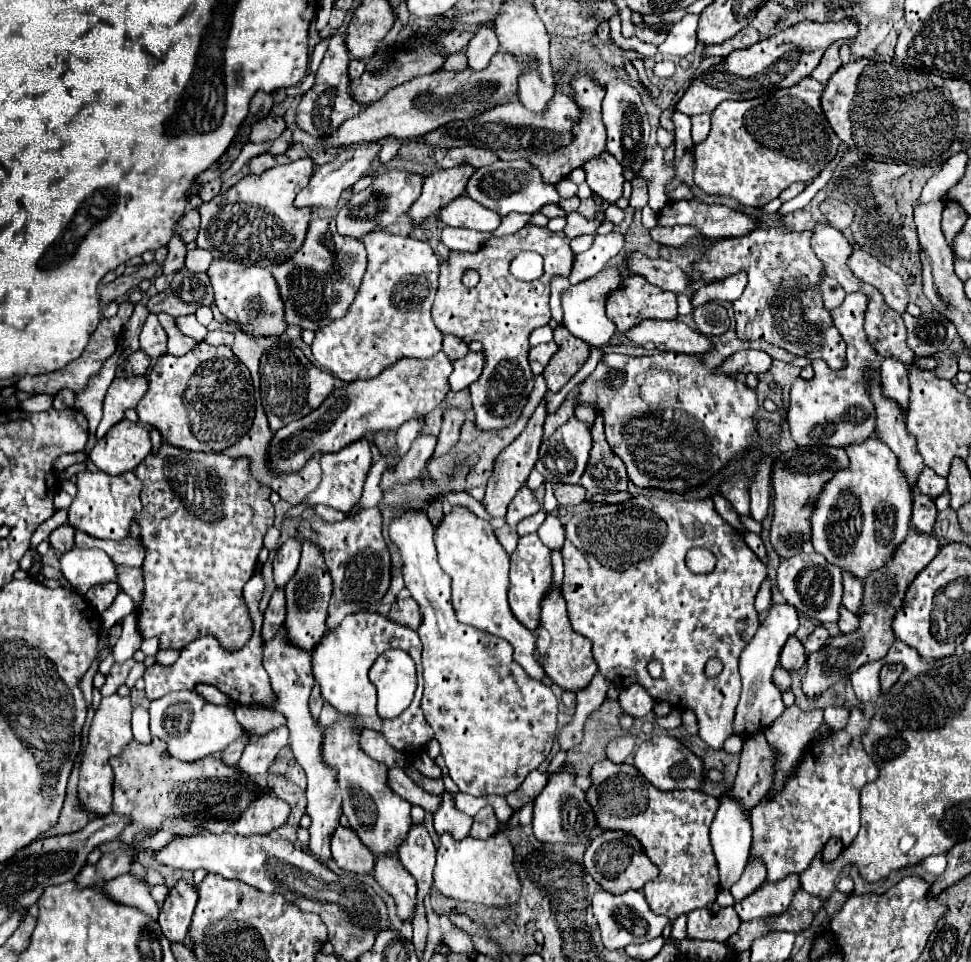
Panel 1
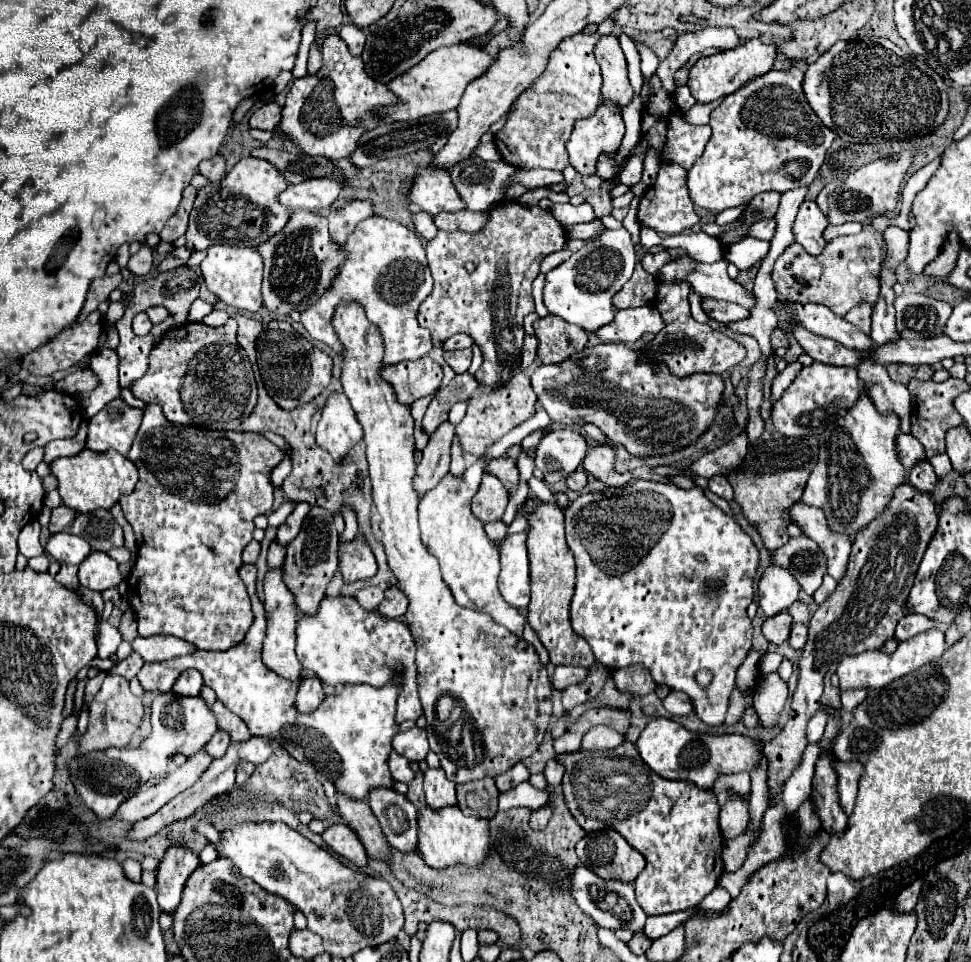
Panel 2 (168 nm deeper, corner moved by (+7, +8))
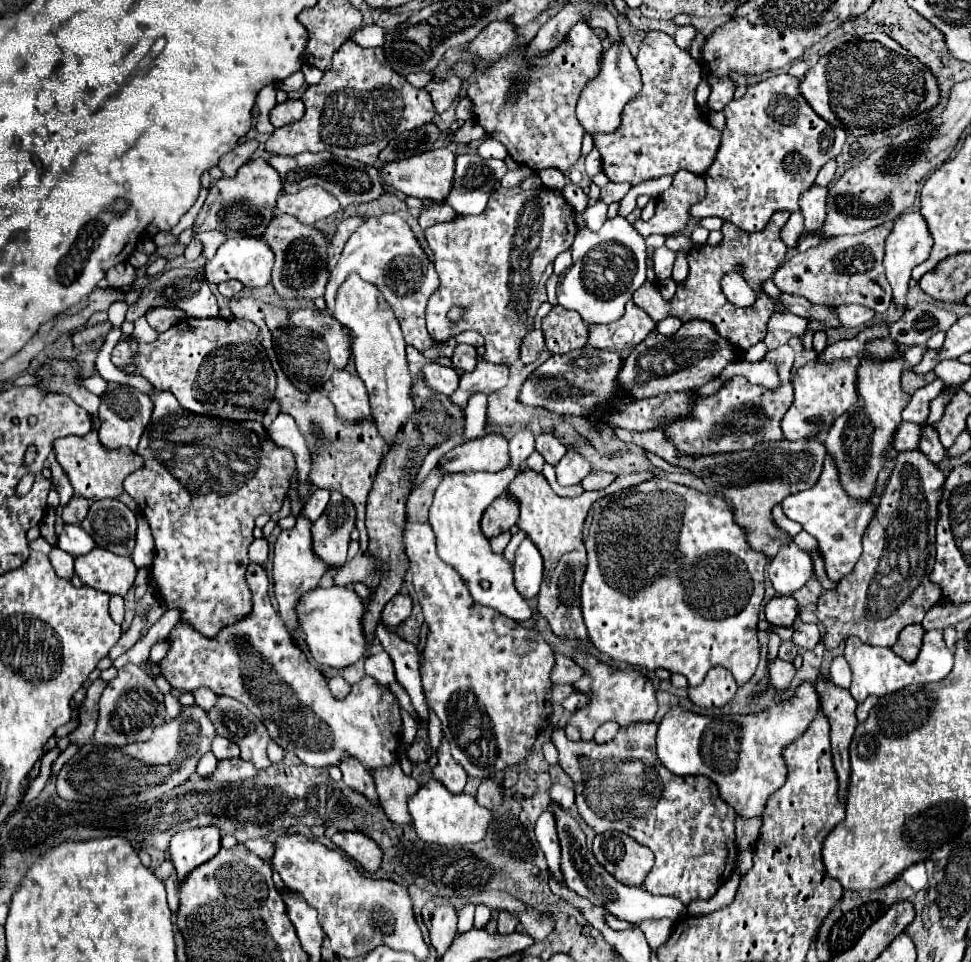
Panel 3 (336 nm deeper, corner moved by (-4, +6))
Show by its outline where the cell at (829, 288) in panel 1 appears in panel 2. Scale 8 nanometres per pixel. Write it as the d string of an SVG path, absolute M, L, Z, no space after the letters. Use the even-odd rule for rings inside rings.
M862 230L854 236L838 236L830 240L818 256L808 254L798 242L790 244L774 262L772 280L778 296L784 296L786 300L800 300L802 304L826 304L832 312L844 316L860 302L876 304L880 296L880 268L880 240L872 230Z

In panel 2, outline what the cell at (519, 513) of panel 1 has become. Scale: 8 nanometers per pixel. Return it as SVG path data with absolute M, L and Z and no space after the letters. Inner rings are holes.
M500 456L500 458L490 460L484 470L486 470L486 474L496 476L496 478L504 484L506 490L514 490L516 484L518 484L518 480L520 480L518 466L516 466L516 462L514 462L512 458L508 458L508 456Z

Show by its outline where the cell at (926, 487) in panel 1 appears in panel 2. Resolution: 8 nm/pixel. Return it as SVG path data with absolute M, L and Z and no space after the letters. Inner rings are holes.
M900 432L896 436L896 452L898 452L898 458L904 464L904 468L912 468L912 464L916 464L916 460L926 458L922 444L912 434L904 434L904 432Z

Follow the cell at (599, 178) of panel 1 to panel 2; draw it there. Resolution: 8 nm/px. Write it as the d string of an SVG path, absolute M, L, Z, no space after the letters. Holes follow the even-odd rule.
M604 102L584 120L574 122L572 136L566 144L570 164L580 174L596 174L596 156L608 148L616 152L624 138L624 120L616 102Z

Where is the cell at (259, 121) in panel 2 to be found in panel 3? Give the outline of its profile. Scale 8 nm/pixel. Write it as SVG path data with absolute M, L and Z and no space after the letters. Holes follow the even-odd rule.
M287 100L283 104L277 104L271 114L269 114L269 120L275 128L281 128L285 124L291 124L295 120L299 120L305 112L305 106L301 100Z

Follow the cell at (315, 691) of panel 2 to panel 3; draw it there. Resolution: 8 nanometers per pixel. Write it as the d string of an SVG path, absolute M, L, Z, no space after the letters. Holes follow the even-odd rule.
M337 674L337 676L331 676L331 678L329 678L329 690L331 690L331 694L333 694L335 698L345 698L345 696L349 694L351 686Z

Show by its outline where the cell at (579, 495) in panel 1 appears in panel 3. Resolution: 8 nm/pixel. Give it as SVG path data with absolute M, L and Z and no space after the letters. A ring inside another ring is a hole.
M591 472L587 478L583 478L581 486L585 490L601 490L605 486L609 486L615 480L615 474L611 472Z

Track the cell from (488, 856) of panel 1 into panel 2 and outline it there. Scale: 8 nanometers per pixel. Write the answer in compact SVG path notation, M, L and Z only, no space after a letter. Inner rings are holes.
M422 806L418 810L418 844L416 850L432 868L448 868L454 864L476 866L488 856L490 838L488 838L488 820L478 816L464 816L458 806L446 806L434 810Z

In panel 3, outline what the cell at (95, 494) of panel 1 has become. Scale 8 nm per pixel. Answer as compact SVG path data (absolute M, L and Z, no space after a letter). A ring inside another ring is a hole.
M89 432L87 436L67 436L59 438L53 444L53 452L57 456L57 462L65 470L75 496L83 496L87 500L103 500L103 498L119 498L123 492L123 478L127 474L133 474L135 470L143 468L143 458L139 458L133 450L107 450L95 432Z

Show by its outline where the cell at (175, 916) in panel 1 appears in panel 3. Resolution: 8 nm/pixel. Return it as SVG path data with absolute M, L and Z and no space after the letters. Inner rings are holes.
M215 826L181 830L171 838L169 854L179 884L187 878L187 874L191 874L191 870L201 866L203 862L209 862L221 850L219 840L221 836Z

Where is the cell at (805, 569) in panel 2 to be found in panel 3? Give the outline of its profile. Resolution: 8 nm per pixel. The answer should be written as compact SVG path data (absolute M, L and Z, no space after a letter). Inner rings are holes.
M801 530L801 532L793 538L793 542L795 542L801 550L805 550L807 554L811 554L811 552L819 552L819 544L817 544L815 538L811 538L811 534L807 534L805 530Z

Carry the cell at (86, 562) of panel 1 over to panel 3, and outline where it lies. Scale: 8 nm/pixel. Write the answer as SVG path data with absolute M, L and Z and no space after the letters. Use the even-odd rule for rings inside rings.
M67 524L65 530L57 538L57 548L71 554L73 558L77 558L77 556L83 556L83 554L91 552L95 548L95 542L81 526Z

